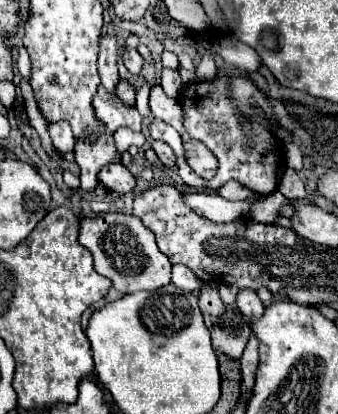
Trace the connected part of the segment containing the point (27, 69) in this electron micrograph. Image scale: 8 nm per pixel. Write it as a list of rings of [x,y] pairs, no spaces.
[[[19,48],[19,52],[17,52],[16,66],[22,77],[29,80],[31,75],[31,61],[25,48]]]

